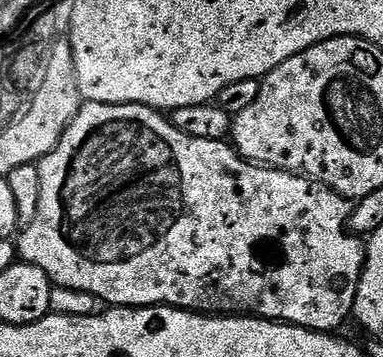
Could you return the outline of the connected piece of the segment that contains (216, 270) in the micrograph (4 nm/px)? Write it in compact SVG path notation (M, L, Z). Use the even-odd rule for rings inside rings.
M83 102L78 108L76 117L68 125L66 132L60 137L56 149L48 153L43 159L38 160L38 172L40 173L40 205L36 208L36 217L32 220L32 225L21 228L20 234L16 239L18 249L18 259L23 263L31 263L49 277L51 284L55 287L67 287L76 289L80 293L88 293L92 298L101 301L110 307L177 307L184 311L195 313L229 313L234 317L257 317L260 319L272 319L279 323L289 323L296 327L303 327L309 331L320 331L323 333L337 332L337 327L342 327L354 314L354 302L356 293L360 285L362 270L366 264L367 244L359 236L348 230L350 212L352 210L351 200L345 199L340 193L336 193L323 183L315 183L314 180L306 178L304 175L296 175L293 171L279 171L276 167L267 167L243 159L229 142L221 139L197 139L188 137L188 133L180 133L170 123L169 118L163 112L156 111L152 107L145 107L139 103L88 103Z

